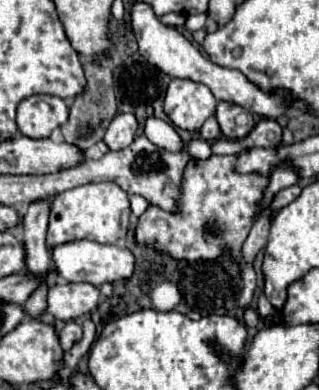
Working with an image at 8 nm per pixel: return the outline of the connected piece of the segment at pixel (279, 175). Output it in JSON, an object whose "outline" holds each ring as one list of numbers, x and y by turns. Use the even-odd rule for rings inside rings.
{"outline":[[276,168,272,174,270,174,270,184,266,188,266,194,264,194,264,202,262,202,262,208,266,208,274,194,280,192,282,188,288,188,288,186,294,186,296,182,300,180,300,174,298,170,286,170,286,168]]}

